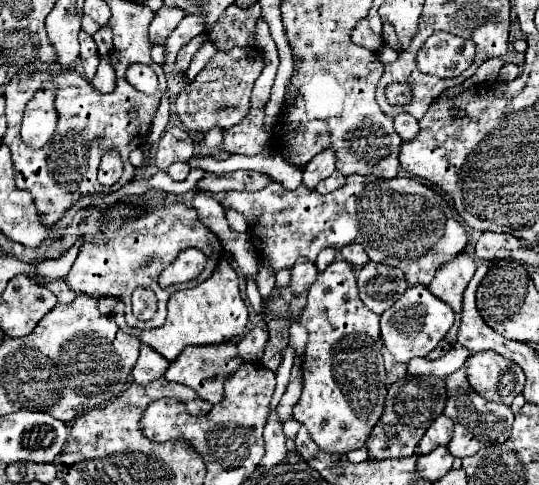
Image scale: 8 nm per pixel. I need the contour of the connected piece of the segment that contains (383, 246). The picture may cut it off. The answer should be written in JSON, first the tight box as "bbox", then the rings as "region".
{"bbox":[222,175,468,287],"region":[[[350,175],[346,177],[346,185],[342,189],[336,189],[328,195],[320,195],[318,191],[308,191],[304,185],[300,185],[296,191],[286,191],[280,183],[272,181],[256,193],[228,191],[224,195],[222,205],[240,211],[246,217],[256,251],[270,261],[270,267],[274,271],[290,269],[298,257],[308,257],[314,263],[318,253],[326,247],[336,247],[336,251],[340,251],[342,245],[360,243],[366,249],[370,261],[398,267],[406,275],[408,285],[428,287],[436,271],[456,255],[464,253],[468,245],[468,235],[464,227],[452,217],[452,207],[448,205],[448,201],[440,197],[436,191],[432,191],[430,187],[416,183],[416,179],[408,179],[408,177],[394,177],[390,181],[384,181],[378,177]]]}

